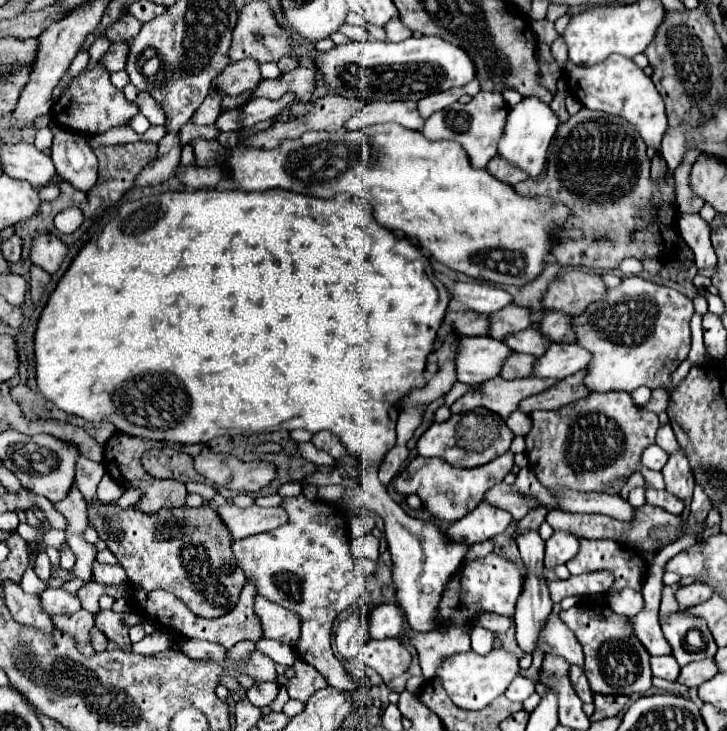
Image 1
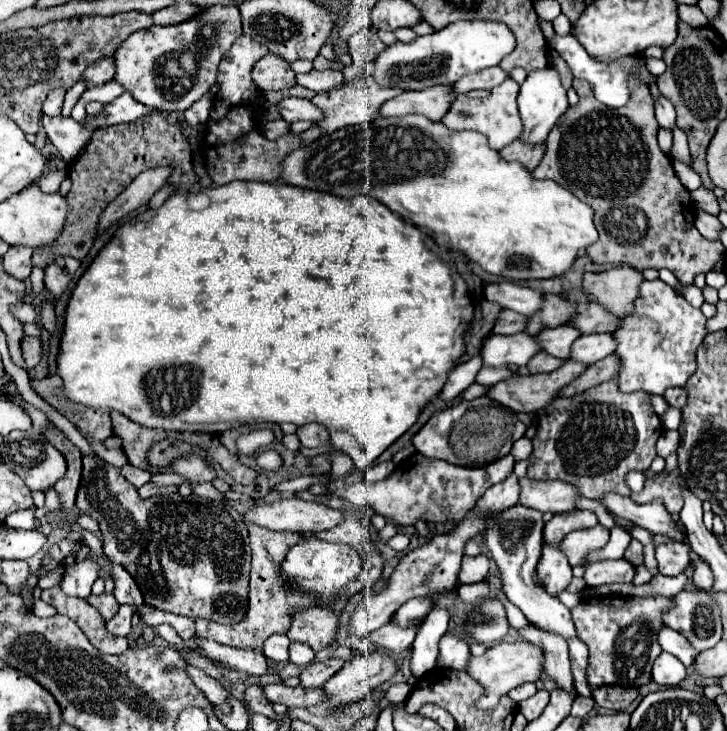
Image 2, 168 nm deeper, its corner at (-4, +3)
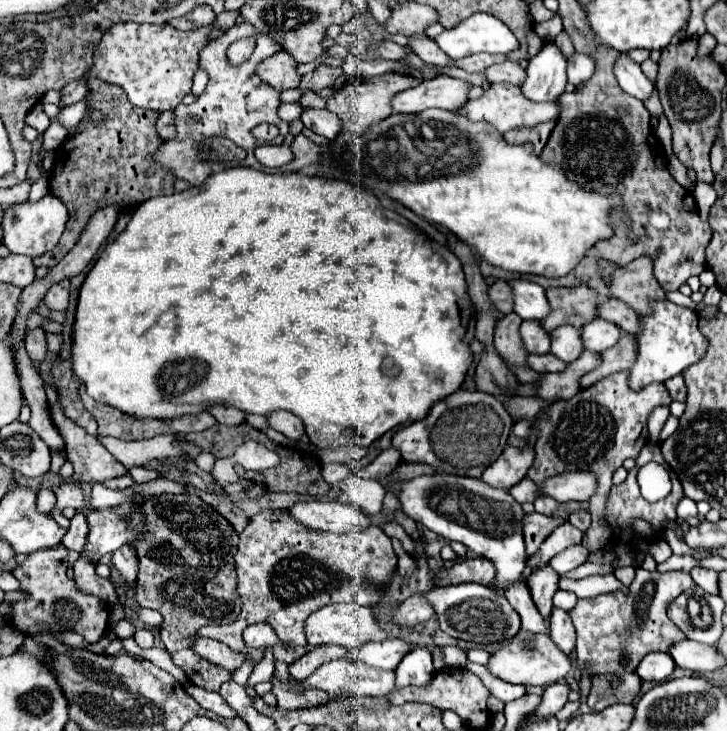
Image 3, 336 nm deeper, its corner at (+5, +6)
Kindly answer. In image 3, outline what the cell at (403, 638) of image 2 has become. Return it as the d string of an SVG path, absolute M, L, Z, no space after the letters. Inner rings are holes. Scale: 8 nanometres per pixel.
M412 595L408 597L396 611L394 615L394 623L398 627L412 627L416 623L428 621L434 615L434 609L430 609L430 605L426 605L426 601L422 601L422 595Z

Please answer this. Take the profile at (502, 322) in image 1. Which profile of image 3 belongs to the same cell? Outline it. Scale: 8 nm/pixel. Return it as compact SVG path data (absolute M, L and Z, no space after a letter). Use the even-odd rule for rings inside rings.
M548 287L546 297L552 307L552 313L546 317L546 321L542 319L546 331L558 329L560 325L580 329L598 317L598 293L594 293L590 287Z

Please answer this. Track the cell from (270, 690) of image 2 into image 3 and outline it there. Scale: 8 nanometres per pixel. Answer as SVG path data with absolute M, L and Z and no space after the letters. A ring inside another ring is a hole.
M342 657L338 661L328 661L326 665L322 665L314 675L310 675L302 683L298 683L298 689L302 685L308 685L308 687L318 687L318 689L322 689L330 695L372 695L372 697L380 697L380 695L388 695L392 691L394 681L396 681L394 671L374 669L374 667L370 667L362 661L350 661L350 657Z

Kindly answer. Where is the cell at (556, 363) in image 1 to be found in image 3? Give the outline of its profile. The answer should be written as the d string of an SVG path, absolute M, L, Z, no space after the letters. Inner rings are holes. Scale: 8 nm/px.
M596 317L594 321L590 321L588 325L582 327L582 339L584 339L584 347L588 351L596 351L596 353L604 353L606 349L610 349L612 345L618 343L620 339L620 329L618 325Z

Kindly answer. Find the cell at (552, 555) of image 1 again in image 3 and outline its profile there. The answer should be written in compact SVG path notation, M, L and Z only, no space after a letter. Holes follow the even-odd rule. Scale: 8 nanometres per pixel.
M544 565L536 569L526 579L526 583L534 597L534 605L538 605L538 611L542 613L542 617L548 619L552 613L552 597L558 591L558 573L550 565Z

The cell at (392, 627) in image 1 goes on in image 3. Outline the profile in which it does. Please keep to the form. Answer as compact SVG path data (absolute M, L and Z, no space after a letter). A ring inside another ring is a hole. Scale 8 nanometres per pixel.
M460 583L448 587L434 587L424 595L436 609L442 631L446 631L456 639L490 645L490 643L506 643L510 641L510 637L514 637L520 631L518 613L514 613L512 605L506 601L504 595L492 591L486 585ZM450 607L452 607L452 617L450 617Z

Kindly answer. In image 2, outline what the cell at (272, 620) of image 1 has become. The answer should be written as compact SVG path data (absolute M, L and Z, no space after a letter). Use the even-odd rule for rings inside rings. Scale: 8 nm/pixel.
M305 608L295 610L291 614L291 626L287 630L287 636L291 642L301 642L311 646L313 652L323 650L329 646L337 634L339 616L329 612L327 608Z

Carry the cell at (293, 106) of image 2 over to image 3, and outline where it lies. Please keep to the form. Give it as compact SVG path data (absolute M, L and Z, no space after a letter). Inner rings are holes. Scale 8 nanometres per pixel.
M304 109L300 119L304 127L326 137L328 141L334 141L334 137L338 137L338 133L342 131L342 121L328 109Z

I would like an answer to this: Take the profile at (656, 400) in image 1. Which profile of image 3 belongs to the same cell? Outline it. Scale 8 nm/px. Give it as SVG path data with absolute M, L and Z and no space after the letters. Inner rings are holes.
M682 375L672 377L670 381L666 381L666 387L668 387L668 391L670 391L674 401L682 401L682 403L686 401L686 385L684 385L684 377Z

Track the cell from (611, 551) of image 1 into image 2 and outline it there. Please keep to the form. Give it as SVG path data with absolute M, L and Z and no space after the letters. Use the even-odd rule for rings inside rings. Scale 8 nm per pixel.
M597 524L593 528L571 532L569 536L565 536L561 540L559 546L567 554L571 566L581 566L591 552L601 550L607 544L607 538L609 538L607 528L603 528L601 524Z

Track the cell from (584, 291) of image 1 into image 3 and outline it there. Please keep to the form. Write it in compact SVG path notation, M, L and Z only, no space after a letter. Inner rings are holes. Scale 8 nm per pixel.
M638 257L636 261L620 267L612 275L610 291L612 297L624 301L630 305L636 313L650 315L650 301L662 301L666 299L664 289L658 285L658 281L652 275L652 261L650 257Z

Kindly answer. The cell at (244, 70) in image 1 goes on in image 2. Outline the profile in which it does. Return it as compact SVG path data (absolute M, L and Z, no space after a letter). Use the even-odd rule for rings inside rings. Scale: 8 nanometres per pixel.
M277 54L263 56L263 60L255 64L251 76L261 90L283 90L295 84L295 72Z

